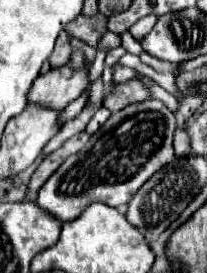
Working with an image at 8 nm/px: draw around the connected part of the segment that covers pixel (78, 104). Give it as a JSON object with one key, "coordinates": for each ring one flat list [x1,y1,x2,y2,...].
{"coordinates":[[85,92,83,96,79,96,77,100,73,100,73,102,65,108,65,112,63,112,63,122,67,122,67,120,75,118,75,116,83,110,83,106,87,104,87,94,89,94,89,92]]}

